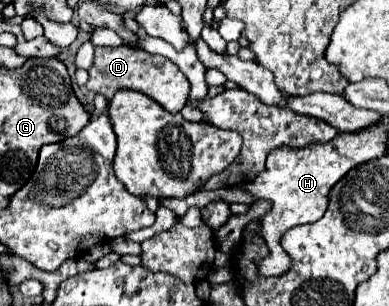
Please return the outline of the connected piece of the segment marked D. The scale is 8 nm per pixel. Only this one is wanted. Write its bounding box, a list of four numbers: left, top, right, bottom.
[85,45,189,113]

